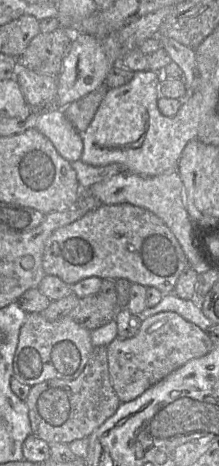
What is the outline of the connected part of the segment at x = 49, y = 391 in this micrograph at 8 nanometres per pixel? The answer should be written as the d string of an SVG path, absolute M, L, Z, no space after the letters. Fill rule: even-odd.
M107 346L94 347L87 364L76 379L51 379L31 386L25 402L32 434L48 444L69 444L74 440L89 437L121 404L111 383Z

